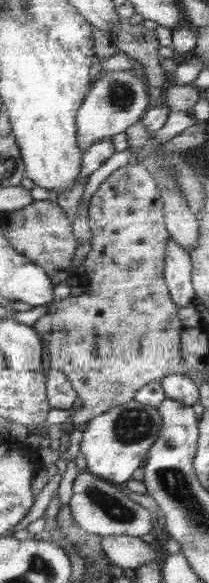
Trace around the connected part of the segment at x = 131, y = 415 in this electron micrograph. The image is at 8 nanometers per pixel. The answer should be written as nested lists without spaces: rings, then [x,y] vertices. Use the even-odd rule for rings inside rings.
[[[130,400],[118,407],[111,408],[94,418],[89,424],[83,428],[83,437],[81,441],[81,453],[85,456],[87,470],[95,476],[99,476],[102,480],[113,483],[117,486],[123,486],[124,483],[132,480],[133,472],[137,468],[145,466],[146,459],[150,455],[150,450],[157,442],[159,435],[162,434],[163,417],[159,408],[141,404],[137,400]]]

